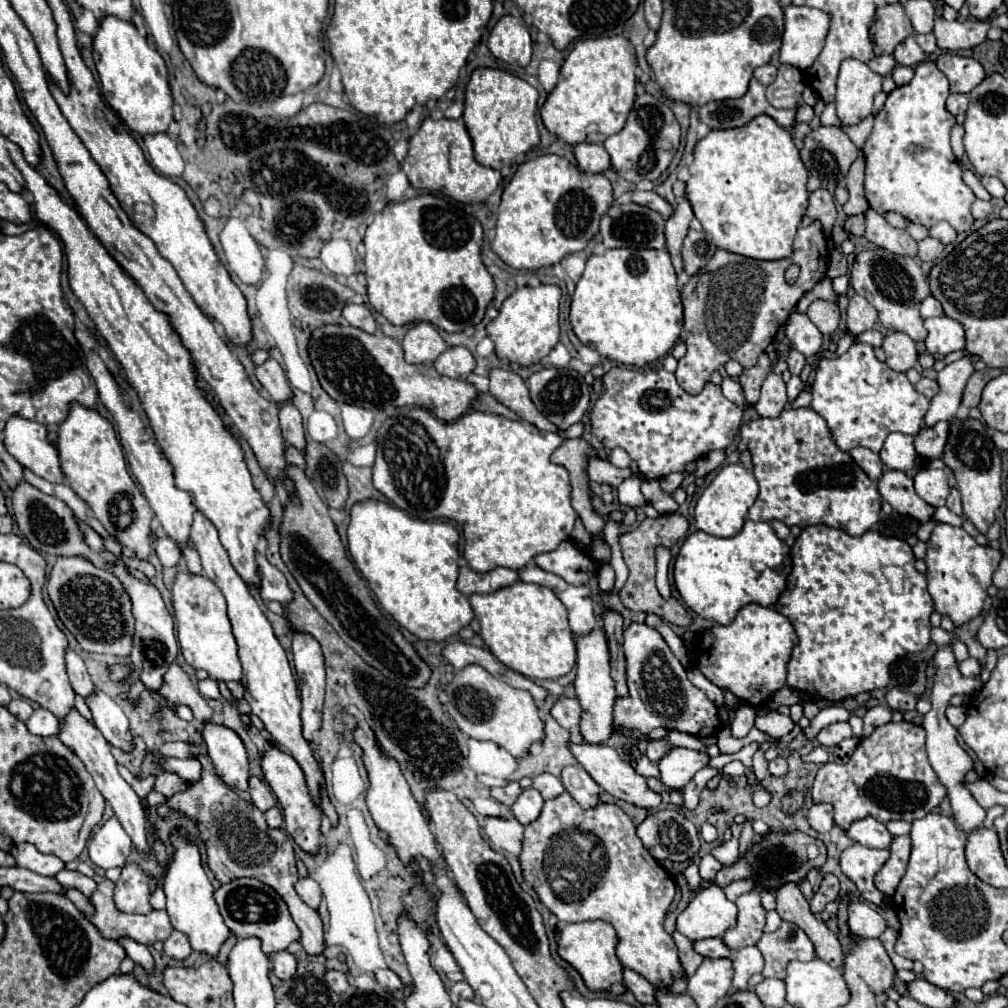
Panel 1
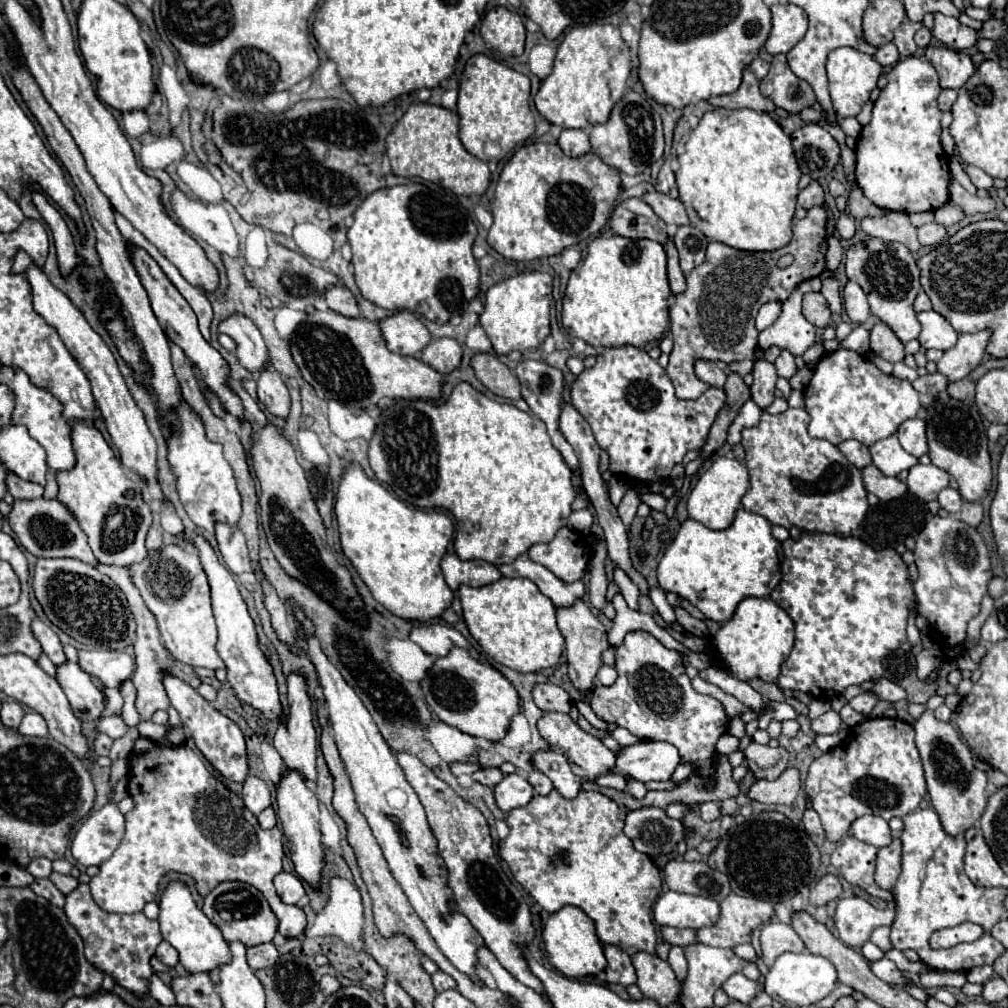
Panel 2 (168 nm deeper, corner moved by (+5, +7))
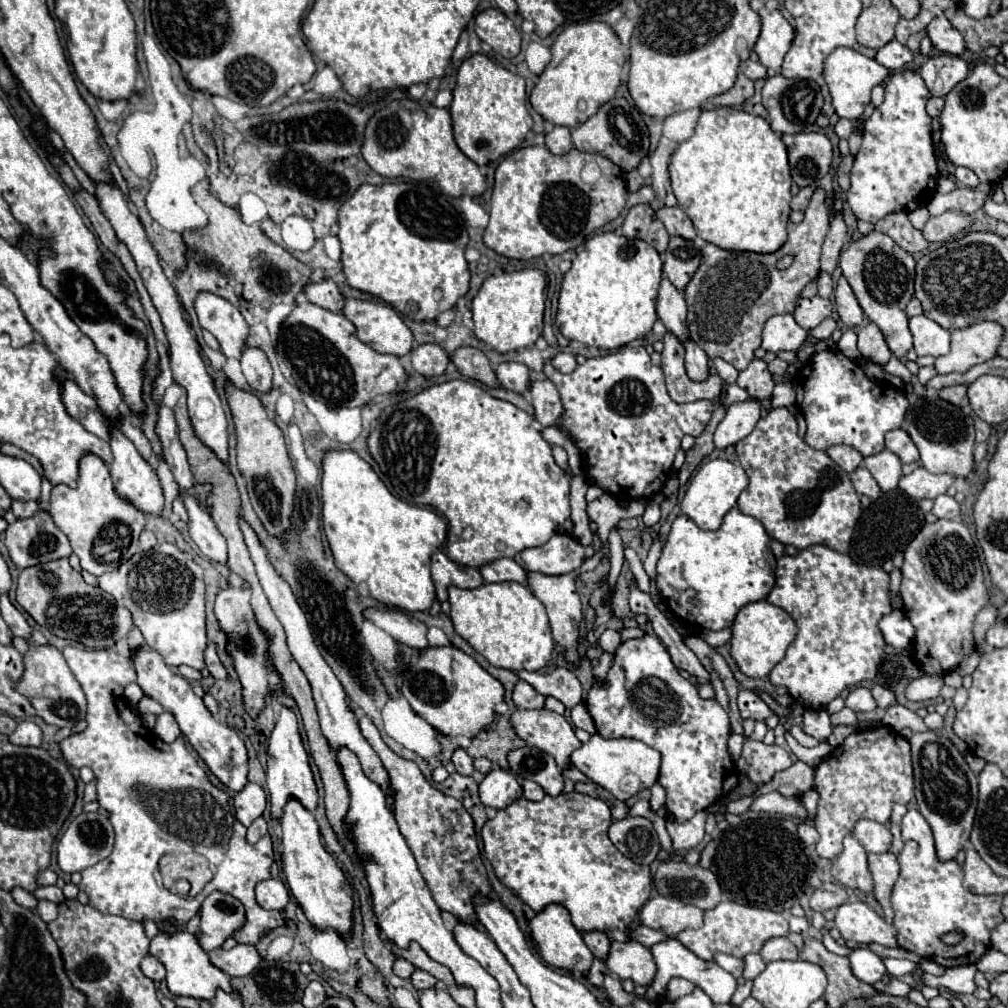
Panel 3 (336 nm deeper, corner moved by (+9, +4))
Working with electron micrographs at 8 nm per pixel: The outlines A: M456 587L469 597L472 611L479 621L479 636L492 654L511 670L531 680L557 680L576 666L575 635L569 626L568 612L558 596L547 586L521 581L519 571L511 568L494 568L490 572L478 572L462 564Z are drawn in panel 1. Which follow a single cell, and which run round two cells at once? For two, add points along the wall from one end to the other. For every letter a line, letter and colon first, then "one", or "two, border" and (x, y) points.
A: two, border (520, 581), (505, 585), (489, 593), (473, 593), (469, 597)

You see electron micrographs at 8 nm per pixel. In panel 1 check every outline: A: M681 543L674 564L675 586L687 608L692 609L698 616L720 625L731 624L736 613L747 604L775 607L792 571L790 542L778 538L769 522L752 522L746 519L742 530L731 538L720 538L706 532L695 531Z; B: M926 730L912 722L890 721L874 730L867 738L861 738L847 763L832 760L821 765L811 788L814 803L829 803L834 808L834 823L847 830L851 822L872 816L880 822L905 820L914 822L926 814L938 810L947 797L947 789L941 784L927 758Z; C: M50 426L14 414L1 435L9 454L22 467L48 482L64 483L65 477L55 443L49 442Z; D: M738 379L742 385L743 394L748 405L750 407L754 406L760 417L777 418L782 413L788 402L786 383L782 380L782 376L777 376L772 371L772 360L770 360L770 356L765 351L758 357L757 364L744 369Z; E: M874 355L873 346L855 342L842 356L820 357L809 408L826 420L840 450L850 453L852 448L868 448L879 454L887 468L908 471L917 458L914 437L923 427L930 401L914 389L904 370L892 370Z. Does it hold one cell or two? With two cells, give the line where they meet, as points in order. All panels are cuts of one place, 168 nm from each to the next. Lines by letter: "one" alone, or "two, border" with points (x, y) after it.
A: one
B: one
C: one
D: two, border (771, 369), (763, 379), (760, 393), (753, 405)
E: two, border (914, 436), (902, 431), (892, 431), (885, 438), (879, 453)

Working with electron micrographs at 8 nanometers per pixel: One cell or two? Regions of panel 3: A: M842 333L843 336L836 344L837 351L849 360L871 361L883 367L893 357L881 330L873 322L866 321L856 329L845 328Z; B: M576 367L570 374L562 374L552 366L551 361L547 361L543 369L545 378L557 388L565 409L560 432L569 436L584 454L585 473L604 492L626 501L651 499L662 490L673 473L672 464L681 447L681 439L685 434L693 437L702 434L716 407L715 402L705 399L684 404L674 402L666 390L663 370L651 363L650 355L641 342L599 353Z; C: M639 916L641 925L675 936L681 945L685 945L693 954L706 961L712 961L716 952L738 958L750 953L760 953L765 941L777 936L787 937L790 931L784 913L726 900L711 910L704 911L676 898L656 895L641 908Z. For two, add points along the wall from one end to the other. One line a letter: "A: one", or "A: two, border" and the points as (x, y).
A: two, border (856, 329), (856, 348), (863, 359)
B: one
C: two, border (704, 911), (703, 923), (699, 927), (684, 929), (676, 937)

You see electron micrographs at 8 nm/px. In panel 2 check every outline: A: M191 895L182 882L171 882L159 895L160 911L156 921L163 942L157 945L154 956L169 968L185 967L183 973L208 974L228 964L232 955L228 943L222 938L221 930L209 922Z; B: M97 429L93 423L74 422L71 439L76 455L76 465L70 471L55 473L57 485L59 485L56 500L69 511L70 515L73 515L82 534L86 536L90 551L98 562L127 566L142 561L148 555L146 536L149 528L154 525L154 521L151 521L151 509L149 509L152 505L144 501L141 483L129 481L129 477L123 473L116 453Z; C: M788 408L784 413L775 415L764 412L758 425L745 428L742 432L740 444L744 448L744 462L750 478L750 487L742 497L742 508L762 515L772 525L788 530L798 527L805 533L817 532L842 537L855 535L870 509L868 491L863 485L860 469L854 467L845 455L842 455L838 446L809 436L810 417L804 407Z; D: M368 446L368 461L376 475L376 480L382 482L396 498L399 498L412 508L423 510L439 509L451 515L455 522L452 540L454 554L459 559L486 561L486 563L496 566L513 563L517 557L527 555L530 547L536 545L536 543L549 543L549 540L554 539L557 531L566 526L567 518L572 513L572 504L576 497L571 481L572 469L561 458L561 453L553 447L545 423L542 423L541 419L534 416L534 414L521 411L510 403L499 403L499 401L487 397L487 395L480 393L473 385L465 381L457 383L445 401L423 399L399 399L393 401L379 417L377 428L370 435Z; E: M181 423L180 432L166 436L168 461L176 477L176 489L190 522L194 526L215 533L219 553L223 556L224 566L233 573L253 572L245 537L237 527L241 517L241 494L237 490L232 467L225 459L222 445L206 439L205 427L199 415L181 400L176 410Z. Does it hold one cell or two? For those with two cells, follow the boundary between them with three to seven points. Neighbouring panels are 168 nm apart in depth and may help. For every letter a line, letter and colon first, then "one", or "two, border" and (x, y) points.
A: two, border (163, 941), (165, 940), (176, 952), (179, 966)
B: one
C: one
D: one
E: two, border (236, 526), (232, 523), (218, 520), (213, 525), (214, 531)

